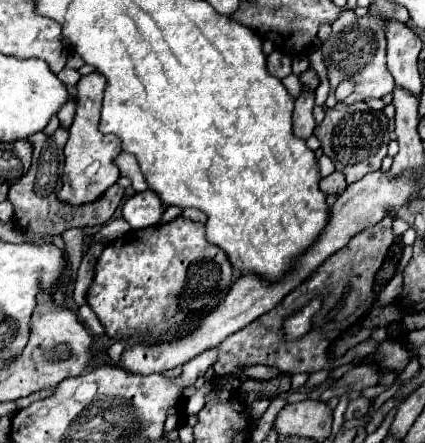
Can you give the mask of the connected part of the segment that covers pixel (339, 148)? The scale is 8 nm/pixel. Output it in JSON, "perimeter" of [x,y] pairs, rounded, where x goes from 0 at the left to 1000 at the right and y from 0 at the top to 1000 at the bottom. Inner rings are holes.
{"perimeter":[[[835,230],[826,239],[793,235],[788,244],[769,248],[765,271],[746,284],[741,302],[755,316],[760,343],[784,361],[788,379],[816,397],[816,415],[840,411],[864,388],[896,379],[896,361],[911,348],[915,271],[901,248],[878,248],[859,230]]]}

